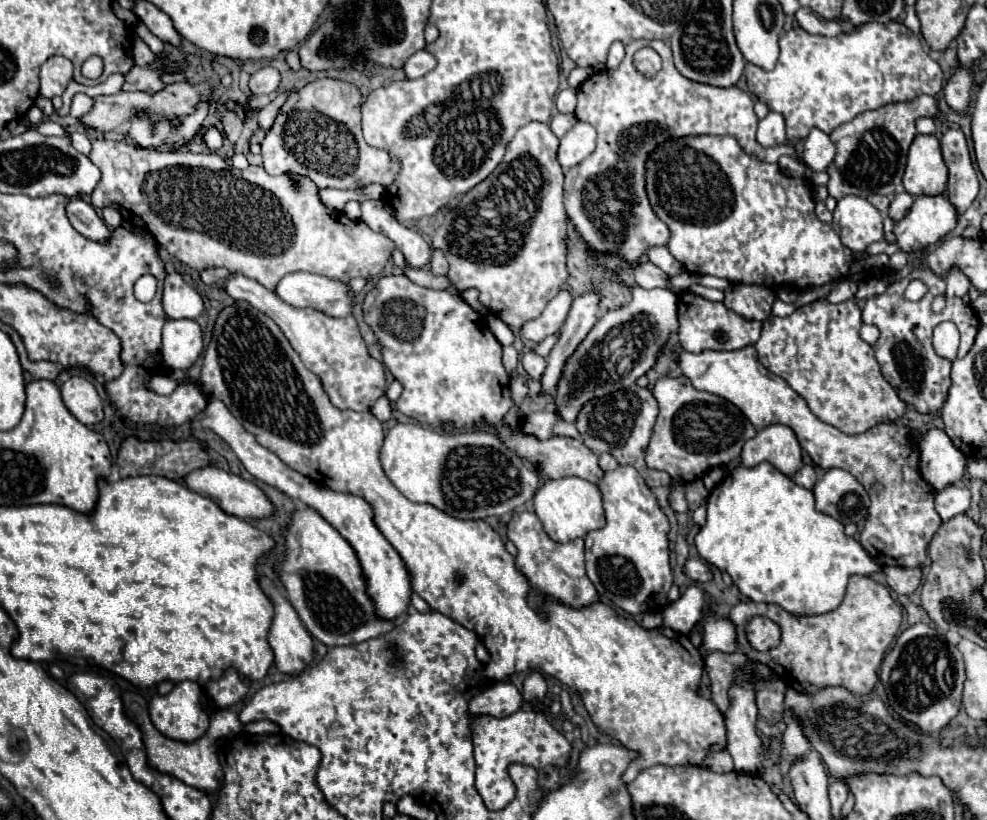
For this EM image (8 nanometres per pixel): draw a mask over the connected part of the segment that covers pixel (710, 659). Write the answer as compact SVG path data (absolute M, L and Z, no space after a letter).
M708 652L704 656L706 672L710 676L710 690L712 700L720 708L720 712L728 710L728 688L732 684L734 670L742 668L748 662L748 658L742 652L724 654L724 652Z

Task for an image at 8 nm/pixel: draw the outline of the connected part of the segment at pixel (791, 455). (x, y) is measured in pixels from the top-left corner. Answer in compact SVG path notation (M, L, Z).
M784 424L762 428L742 448L742 466L752 468L760 462L770 462L786 476L798 472L802 468L802 448L796 434Z

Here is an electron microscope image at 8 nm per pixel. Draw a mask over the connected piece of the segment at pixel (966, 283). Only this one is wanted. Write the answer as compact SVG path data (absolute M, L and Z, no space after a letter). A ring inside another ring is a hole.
M950 268L950 272L946 274L946 294L948 296L966 296L968 294L968 288L970 288L970 280L958 270L958 268Z

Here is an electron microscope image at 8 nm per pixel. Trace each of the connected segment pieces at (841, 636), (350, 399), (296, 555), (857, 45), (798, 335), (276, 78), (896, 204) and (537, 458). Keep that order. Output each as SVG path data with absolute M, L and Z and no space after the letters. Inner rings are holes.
M852 576L844 602L826 614L816 616L790 616L776 604L740 602L728 618L736 624L740 650L762 664L766 664L782 682L798 692L816 692L826 686L844 686L856 696L868 696L878 682L878 668L882 664L886 648L892 644L900 622L900 604L892 600L886 586L868 578ZM752 616L766 616L780 626L780 644L766 652L756 652L746 640L746 624Z
M230 274L224 280L224 292L234 300L250 302L280 326L292 348L300 354L306 368L320 376L322 386L336 408L372 408L372 404L384 394L384 366L368 354L358 324L352 316L332 318L312 308L294 308L282 302L274 292L266 290L256 280L250 280L242 274Z
M314 508L292 512L284 530L284 554L286 558L276 566L276 574L286 588L290 604L314 638L332 648L378 638L394 628L394 622L380 620L374 614L354 548Z
M896 20L890 24L862 24L854 32L840 34L836 38L814 36L802 28L792 28L780 38L780 58L774 70L766 72L748 62L744 74L748 80L748 90L758 100L768 104L772 112L784 116L788 140L804 140L812 128L830 134L840 124L850 122L854 116L866 110L876 110L892 102L908 102L920 94L936 96L942 90L942 70L938 62L934 62L924 52L920 40Z
M822 298L812 304L806 304L804 308L798 308L794 314L790 314L786 318L768 316L762 324L762 336L754 344L762 366L766 366L770 372L782 376L808 402L810 410L822 422L826 422L846 434L862 434L876 424L898 420L906 410L906 404L898 398L896 390L884 380L880 366L874 358L872 346L860 338L860 334L858 334L860 326L862 326L862 318L860 318L860 308L858 308L856 300L832 304Z
M272 66L260 68L250 78L250 90L252 94L272 94L280 86L280 72Z
M902 192L902 194L896 194L896 198L890 202L890 208L888 208L888 216L898 222L906 216L906 212L910 210L914 198L908 194L908 192Z
M500 428L498 430L498 436L518 456L530 460L542 476L548 476L548 478L564 478L564 476L572 476L574 474L574 476L578 476L582 480L588 480L592 484L598 484L600 478L604 476L604 470L598 466L598 456L594 452L590 452L590 448L586 448L582 444L582 440L576 440L576 438L538 440L534 436L526 436L526 434L518 432L518 430L516 432L510 432L508 428Z

